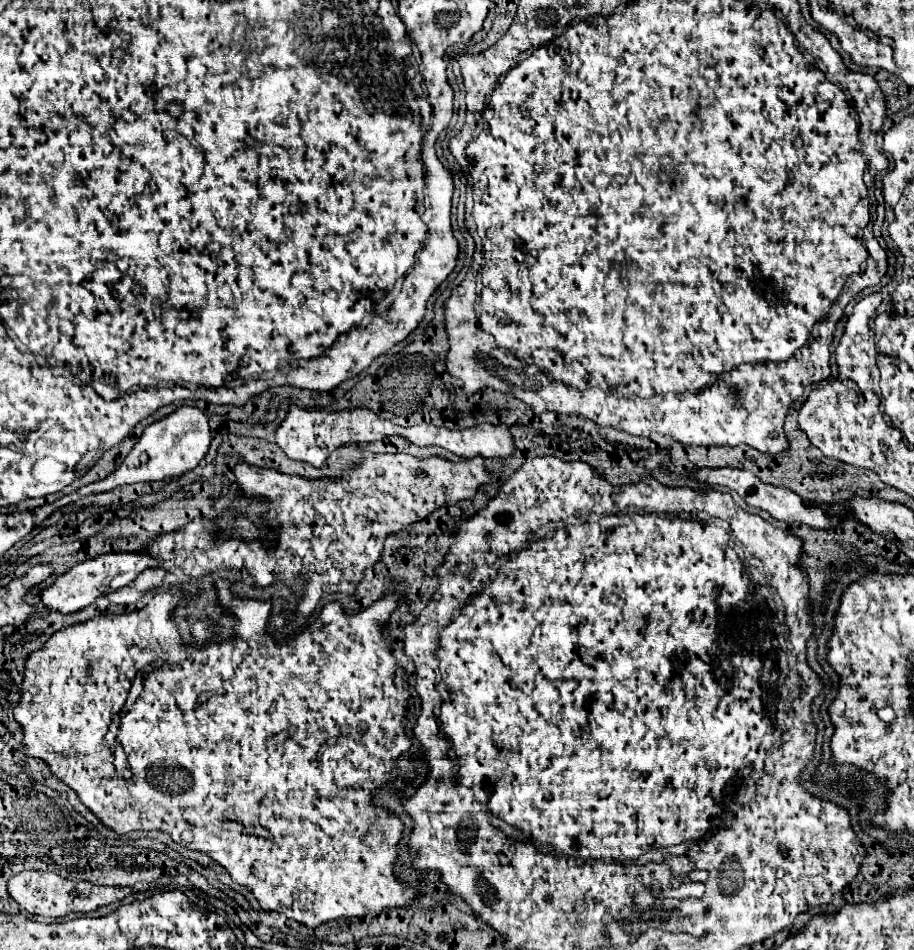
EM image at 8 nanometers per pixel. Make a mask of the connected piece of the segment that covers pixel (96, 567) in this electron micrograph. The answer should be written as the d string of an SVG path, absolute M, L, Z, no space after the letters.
M110 552L92 560L86 560L82 564L76 564L72 570L68 570L64 576L58 576L52 586L42 590L40 598L46 608L58 610L62 614L78 612L80 608L86 608L92 604L92 600L116 592L122 586L128 586L140 572L146 568L158 568L160 562L152 558L148 552Z

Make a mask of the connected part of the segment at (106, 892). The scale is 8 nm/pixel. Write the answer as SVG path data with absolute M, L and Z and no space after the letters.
M23 870L8 880L8 894L30 914L58 918L58 916L66 916L70 912L94 912L100 906L108 906L116 900L126 898L128 894L132 894L132 888L96 886L90 882L74 882L74 880L72 880L72 884L68 884L66 878L62 878L51 870Z

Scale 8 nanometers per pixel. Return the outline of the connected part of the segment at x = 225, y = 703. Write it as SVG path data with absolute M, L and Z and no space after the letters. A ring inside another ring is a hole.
M216 580L218 590L218 602L224 608L226 616L234 616L234 636L230 640L222 640L220 644L208 644L208 646L186 646L180 638L180 632L176 624L172 622L172 612L176 610L176 596L182 596L180 590L166 590L162 594L156 594L144 608L124 614L102 614L92 620L80 622L76 626L62 628L52 634L52 638L36 652L28 654L26 666L24 666L24 680L22 680L22 696L20 702L14 706L14 718L24 730L24 754L32 758L40 758L50 764L52 774L62 780L66 786L70 786L80 802L110 830L116 834L128 834L132 830L162 830L170 834L170 838L190 850L200 850L208 854L214 862L224 866L230 874L230 878L246 888L256 896L262 910L266 912L280 912L286 914L290 920L296 920L308 928L316 928L322 922L338 920L338 918L362 918L366 912L382 912L388 908L406 908L420 896L420 892L400 882L400 878L394 874L394 860L398 856L398 844L402 840L404 824L388 810L374 808L372 804L372 790L378 790L382 784L388 784L396 768L396 760L412 746L412 742L406 736L406 708L410 700L410 686L406 672L396 664L392 656L392 640L384 634L384 630L390 624L390 614L398 608L400 600L404 598L400 592L386 592L380 600L372 602L368 608L364 608L358 614L346 614L344 606L340 602L328 602L324 604L320 616L314 620L314 624L306 626L300 634L296 634L290 642L278 644L268 634L268 616L272 602L270 600L254 600L254 598L242 598L230 592L228 580ZM152 665L142 678L144 690L140 692L138 700L132 708L122 716L120 728L116 732L118 742L124 748L128 770L132 770L132 780L126 784L122 776L116 776L114 772L114 756L108 748L104 748L102 740L108 732L108 726L112 722L112 716L116 716L122 708L122 704L128 698L132 680L140 668ZM266 676L272 676L266 684ZM222 822L240 822L244 826L262 826L270 832L274 842L254 838L252 842L230 842L228 838L249 838L250 833L225 830Z

